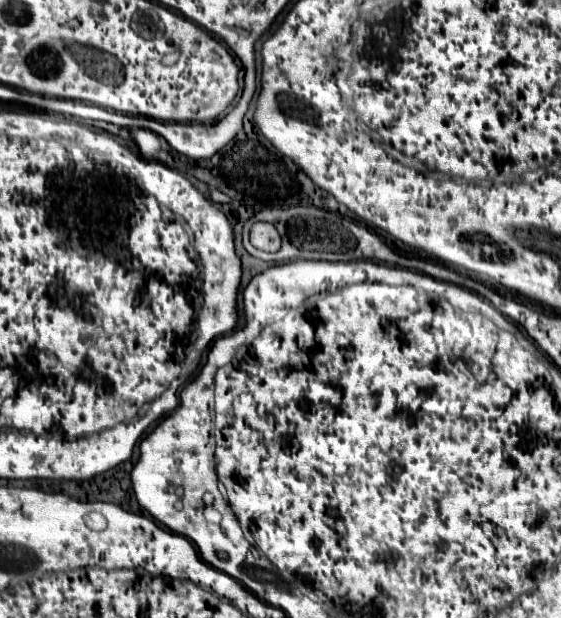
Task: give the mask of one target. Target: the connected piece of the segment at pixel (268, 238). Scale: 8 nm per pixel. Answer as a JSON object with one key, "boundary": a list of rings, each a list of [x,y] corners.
{"boundary":[[[255,223],[251,229],[251,241],[257,249],[267,253],[275,253],[281,249],[281,235],[275,225],[269,223]]]}

